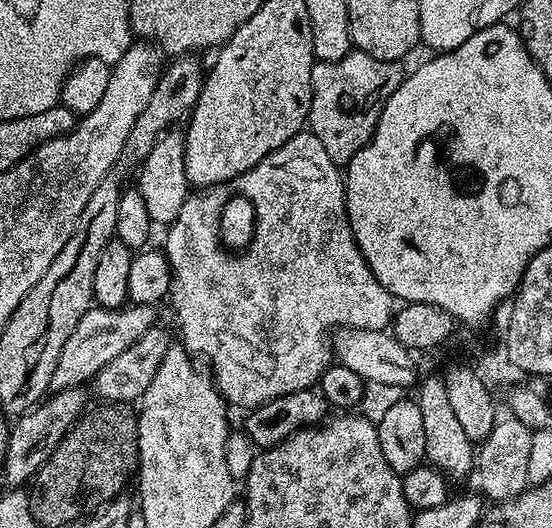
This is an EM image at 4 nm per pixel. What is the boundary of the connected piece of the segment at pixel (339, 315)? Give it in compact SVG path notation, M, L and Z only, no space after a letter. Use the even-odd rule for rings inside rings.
M309 130L298 132L285 146L273 150L257 166L253 166L245 174L241 174L237 181L238 195L244 196L251 204L255 212L255 233L251 236L246 248L238 254L223 247L223 241L219 238L219 227L221 226L221 214L223 213L223 201L225 192L222 187L216 186L206 190L196 191L188 195L187 201L181 206L181 210L175 219L166 225L167 241L161 245L162 251L167 257L171 267L171 291L169 301L175 316L179 319L179 332L183 335L182 347L196 357L204 356L211 363L210 375L213 377L214 387L218 388L220 394L228 405L235 404L242 410L250 410L258 404L269 402L273 398L281 398L285 394L300 392L306 388L314 389L319 383L321 374L333 362L333 333L336 330L350 330L360 328L361 330L384 331L393 319L393 297L381 282L373 274L373 270L365 262L361 250L355 241L355 235L351 229L351 223L347 217L347 190L344 177L341 175L340 165L325 154L325 146Z

